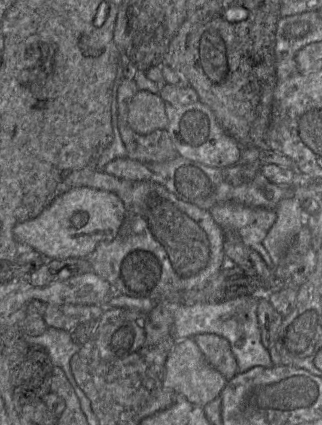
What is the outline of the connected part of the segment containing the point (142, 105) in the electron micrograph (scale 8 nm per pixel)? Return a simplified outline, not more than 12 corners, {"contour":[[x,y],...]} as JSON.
{"contour":[[138,91],[128,123],[141,135],[167,129],[166,102],[159,93]]}

